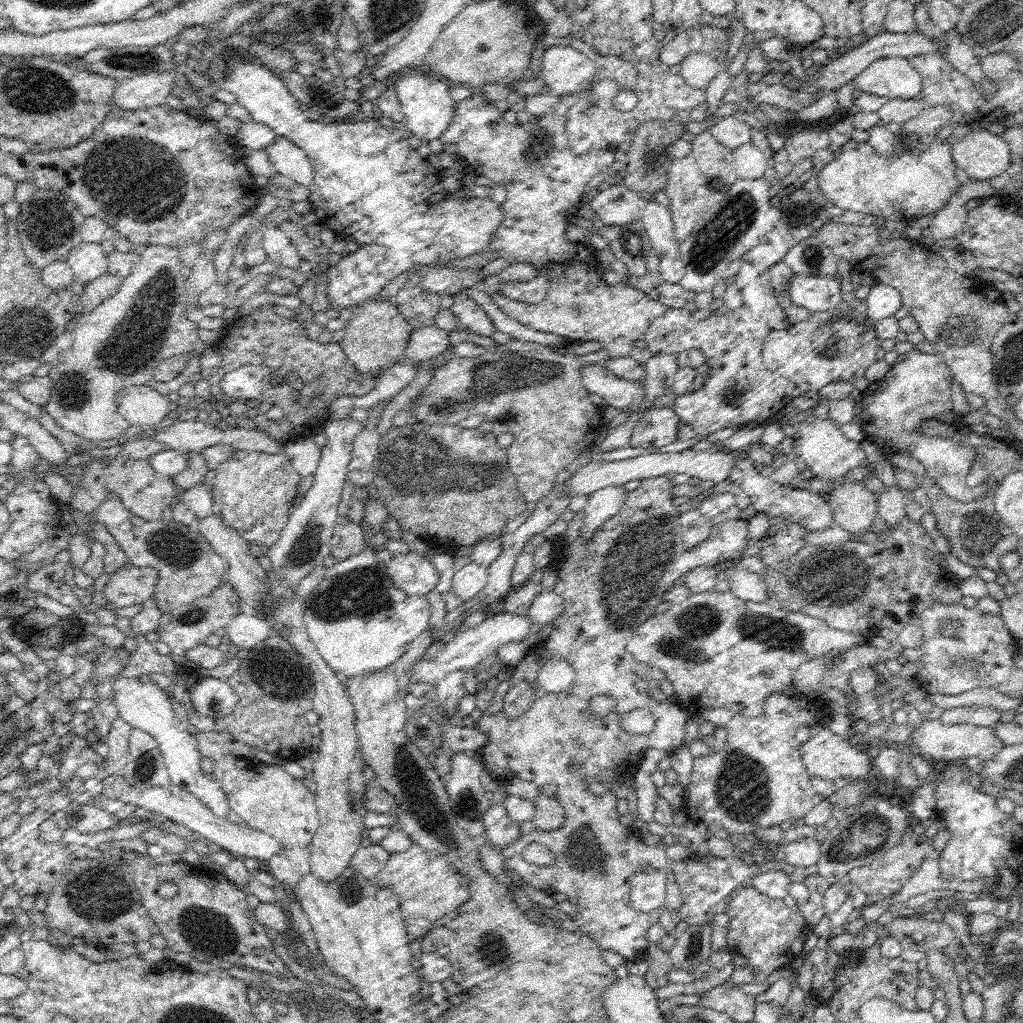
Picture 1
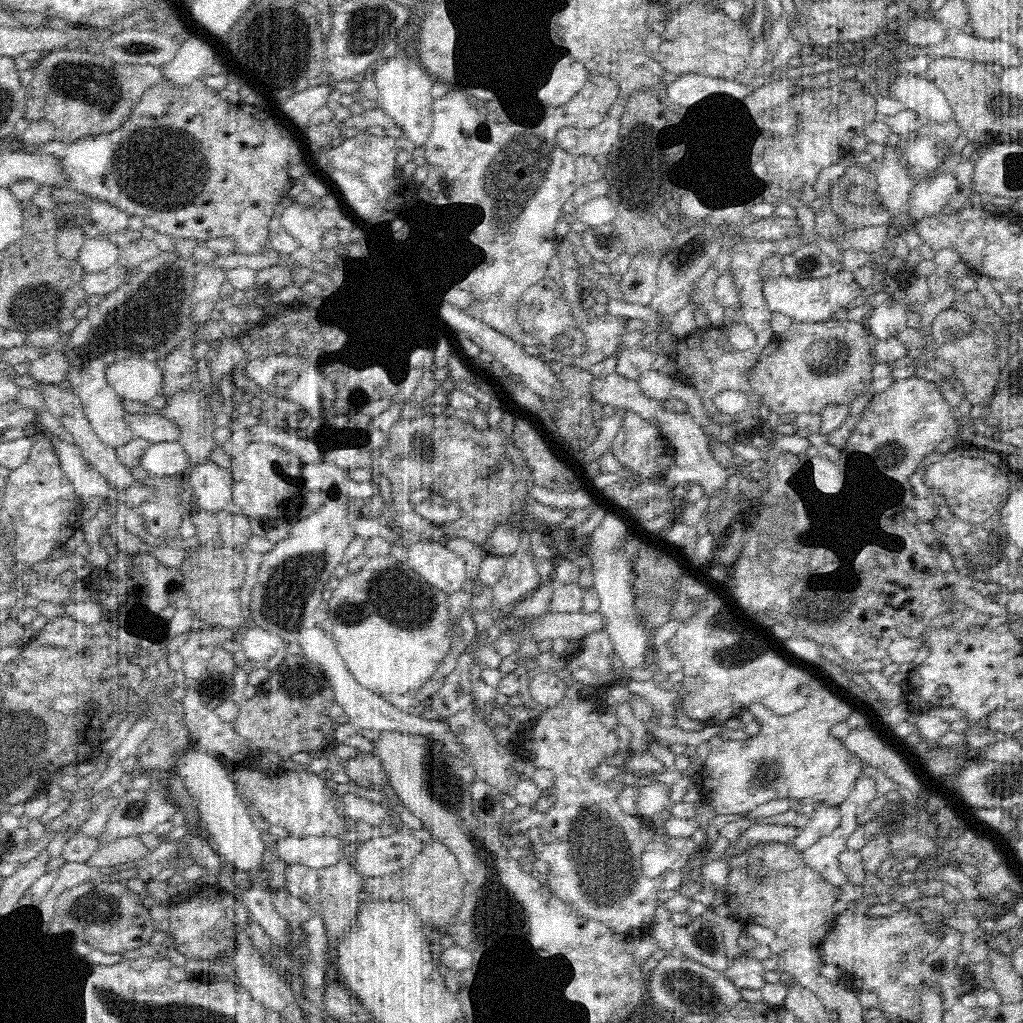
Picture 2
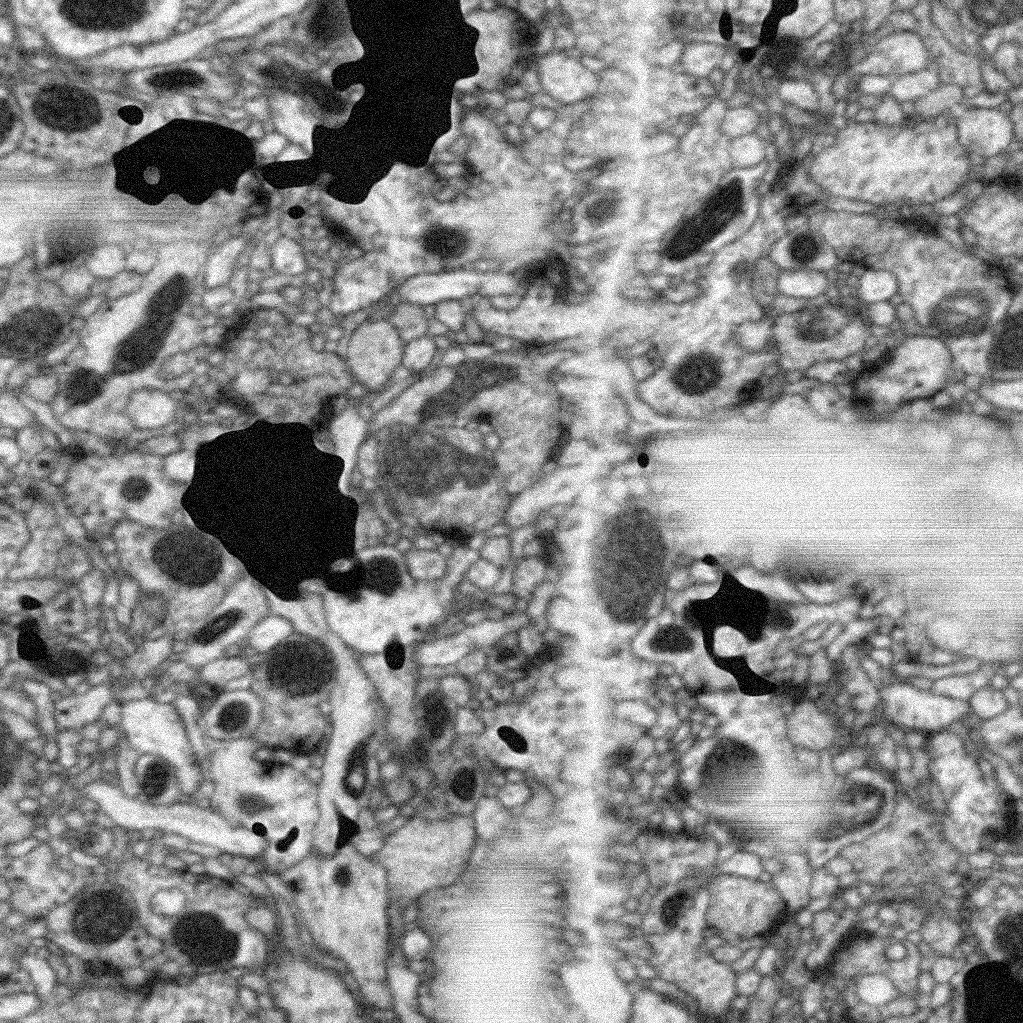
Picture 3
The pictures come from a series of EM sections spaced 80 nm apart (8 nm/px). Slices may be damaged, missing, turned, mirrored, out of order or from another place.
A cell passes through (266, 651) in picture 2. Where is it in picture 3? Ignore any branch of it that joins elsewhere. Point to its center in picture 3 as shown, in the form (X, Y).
(272, 631)

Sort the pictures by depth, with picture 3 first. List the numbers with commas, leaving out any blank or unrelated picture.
3, 1, 2

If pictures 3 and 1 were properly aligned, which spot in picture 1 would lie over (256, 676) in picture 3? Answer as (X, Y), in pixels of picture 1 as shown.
(235, 667)

